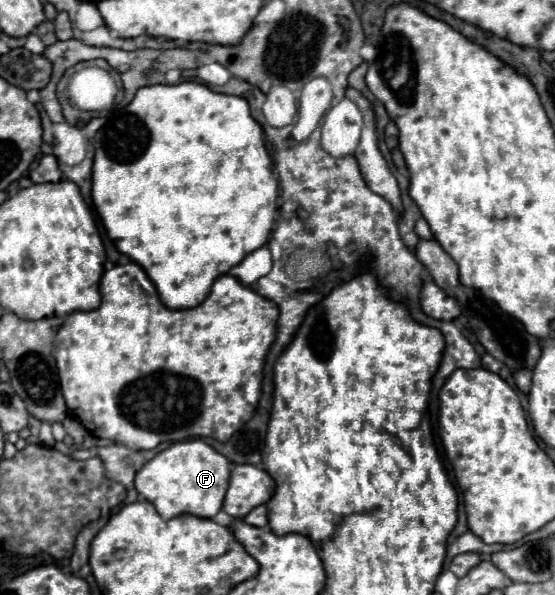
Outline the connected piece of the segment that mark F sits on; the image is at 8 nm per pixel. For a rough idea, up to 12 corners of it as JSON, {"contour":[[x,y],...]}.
{"contour":[[202,440],[168,446],[136,474],[166,520],[214,518],[230,462]]}

